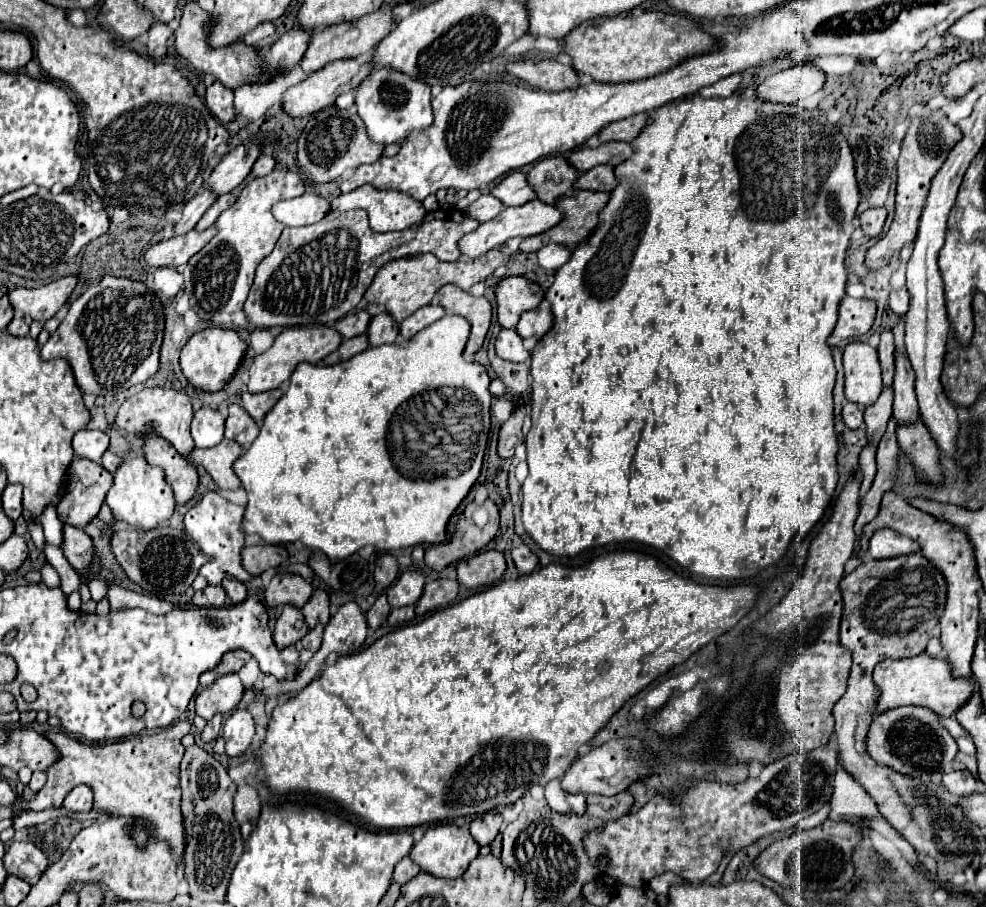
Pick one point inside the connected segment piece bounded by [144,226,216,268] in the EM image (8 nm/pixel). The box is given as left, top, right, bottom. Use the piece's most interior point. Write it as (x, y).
(175, 252)

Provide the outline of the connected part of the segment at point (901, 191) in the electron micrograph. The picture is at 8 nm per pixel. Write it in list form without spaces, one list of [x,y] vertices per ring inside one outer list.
[[[926,110],[920,118],[916,118],[904,138],[902,144],[902,152],[898,158],[898,182],[896,182],[896,214],[894,214],[894,222],[888,230],[888,234],[878,240],[866,254],[866,268],[870,272],[884,268],[892,258],[896,258],[904,246],[914,242],[916,230],[918,230],[918,220],[926,202],[926,192],[930,188],[930,180],[934,176],[934,172],[938,172],[942,160],[946,160],[946,152],[950,152],[950,148],[958,142],[958,136],[962,132],[958,132],[958,126],[950,124],[946,114],[942,110]]]

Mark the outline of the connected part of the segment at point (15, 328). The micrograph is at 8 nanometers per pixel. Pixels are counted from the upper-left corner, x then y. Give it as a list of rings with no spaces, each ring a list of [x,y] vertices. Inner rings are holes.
[[[14,316],[14,320],[8,324],[6,332],[10,332],[12,336],[26,336],[28,334],[28,322],[22,316]]]

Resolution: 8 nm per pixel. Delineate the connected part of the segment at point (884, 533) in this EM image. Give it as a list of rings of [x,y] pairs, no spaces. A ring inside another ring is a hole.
[[[880,528],[870,538],[868,556],[878,560],[878,558],[894,558],[900,554],[910,554],[916,550],[920,550],[920,548],[910,538],[902,536],[900,532],[892,530],[892,528]]]

